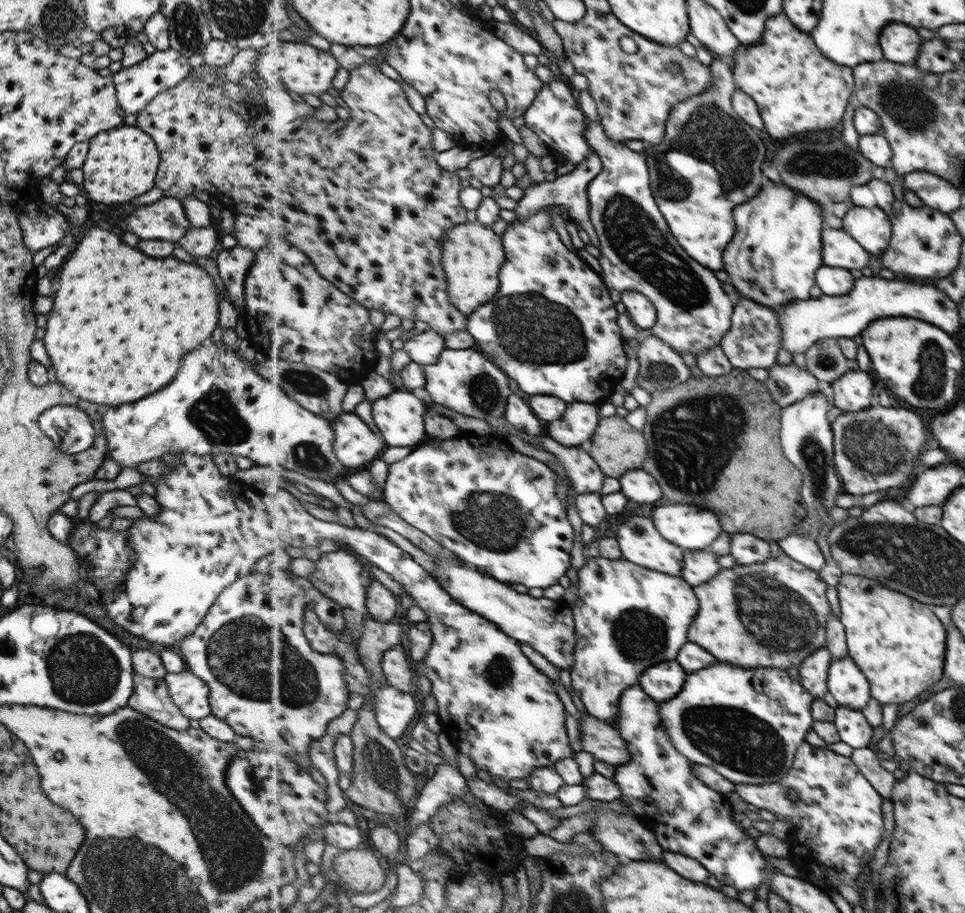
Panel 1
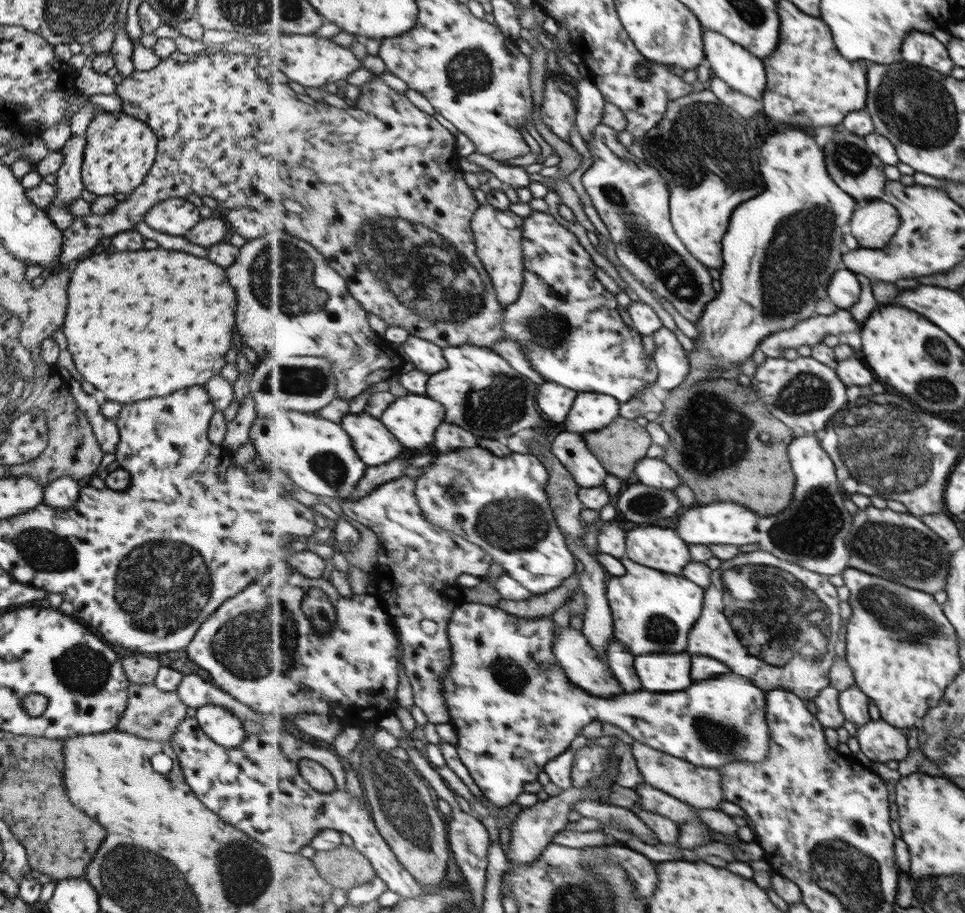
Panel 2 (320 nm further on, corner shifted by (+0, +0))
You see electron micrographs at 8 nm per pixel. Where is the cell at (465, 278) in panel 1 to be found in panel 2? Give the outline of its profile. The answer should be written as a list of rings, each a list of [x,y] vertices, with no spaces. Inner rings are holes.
[[[481,205],[479,210],[475,213],[472,220],[474,235],[476,236],[476,244],[478,246],[479,260],[483,261],[485,270],[491,276],[493,286],[497,288],[497,296],[502,305],[508,306],[519,300],[523,285],[525,285],[525,266],[523,266],[523,259],[525,259],[526,252],[523,248],[523,231],[524,222],[526,218],[513,213],[513,218],[517,218],[517,226],[507,228],[503,226],[501,218],[501,210],[495,208],[493,205]]]

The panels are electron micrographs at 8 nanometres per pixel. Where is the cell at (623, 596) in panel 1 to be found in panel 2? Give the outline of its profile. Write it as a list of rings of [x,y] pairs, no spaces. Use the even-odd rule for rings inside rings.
[[[627,555],[621,563],[626,573],[613,576],[607,585],[607,596],[614,616],[614,636],[624,645],[627,644],[635,656],[649,652],[685,652],[689,632],[703,612],[705,590],[683,575],[671,576],[636,563]]]

